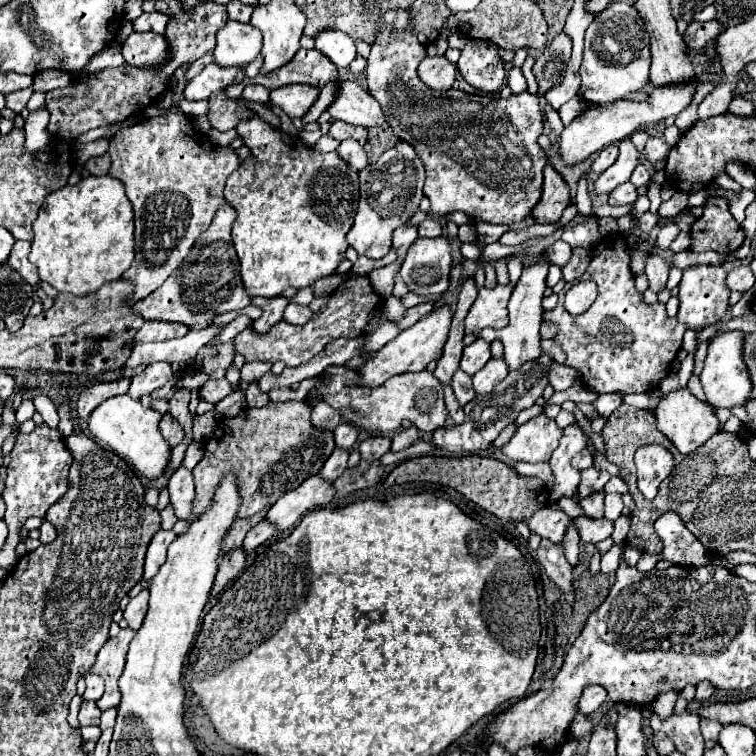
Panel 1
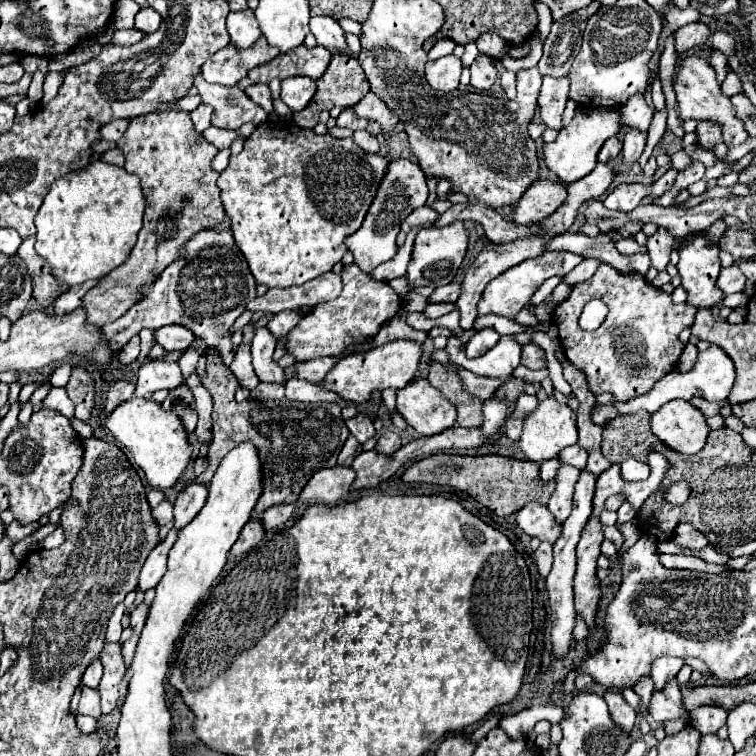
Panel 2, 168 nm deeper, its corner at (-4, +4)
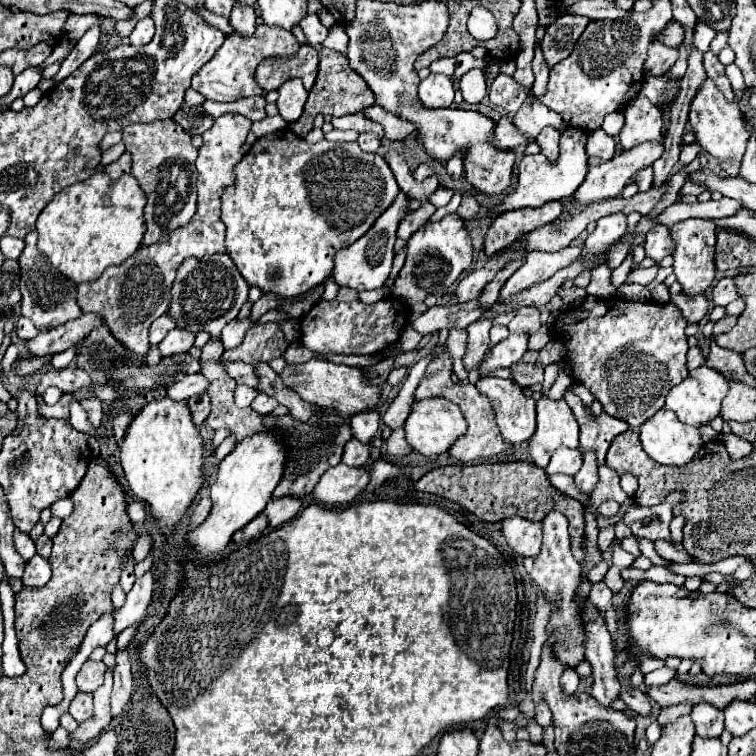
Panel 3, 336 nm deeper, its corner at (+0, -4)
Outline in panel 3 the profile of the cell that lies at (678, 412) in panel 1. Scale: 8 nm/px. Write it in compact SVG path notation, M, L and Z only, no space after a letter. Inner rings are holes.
M660 409L640 427L640 441L648 457L660 465L684 465L704 445L698 427L680 423L668 409Z

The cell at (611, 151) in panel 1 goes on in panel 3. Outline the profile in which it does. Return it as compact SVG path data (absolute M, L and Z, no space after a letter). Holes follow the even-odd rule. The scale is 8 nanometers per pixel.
M596 129L588 135L586 141L586 155L588 165L602 165L604 161L610 161L616 153L616 141L606 135L602 129Z

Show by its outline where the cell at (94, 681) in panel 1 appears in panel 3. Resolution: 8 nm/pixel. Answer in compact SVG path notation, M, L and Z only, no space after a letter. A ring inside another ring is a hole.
M88 659L76 675L78 691L86 691L86 693L96 691L104 683L104 673L106 673L106 665L102 661Z

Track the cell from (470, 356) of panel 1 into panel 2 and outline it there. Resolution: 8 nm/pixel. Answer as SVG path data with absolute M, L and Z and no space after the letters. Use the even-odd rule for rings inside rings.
M490 327L480 329L480 331L466 343L466 357L468 357L468 359L476 359L476 357L484 355L486 351L490 351L490 349L498 343L498 339L500 339L500 335L498 335L494 329L490 329Z

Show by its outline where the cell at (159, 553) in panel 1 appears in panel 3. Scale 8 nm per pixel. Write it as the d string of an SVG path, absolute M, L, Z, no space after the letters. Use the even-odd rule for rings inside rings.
M148 571L144 577L136 579L132 591L126 595L126 601L120 609L112 611L114 615L114 637L118 637L124 629L134 627L144 621L146 609L152 601L152 573Z

